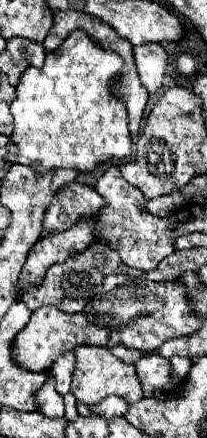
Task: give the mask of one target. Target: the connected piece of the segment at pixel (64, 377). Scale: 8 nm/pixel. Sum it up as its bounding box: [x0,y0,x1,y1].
[52,351,76,395]

